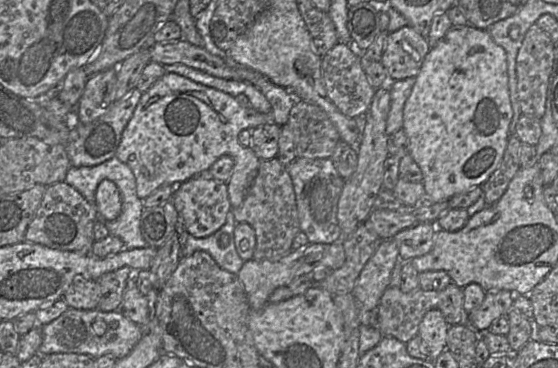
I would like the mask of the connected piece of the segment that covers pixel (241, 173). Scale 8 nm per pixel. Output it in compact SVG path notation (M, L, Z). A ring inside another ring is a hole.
M166 72L142 93L131 119L122 132L115 156L132 170L136 180L137 196L145 199L162 185L175 187L190 178L209 173L209 169L218 158L229 155L234 160L234 167L227 188L231 207L235 209L245 199L261 161L249 146L240 144L238 135L243 130L268 123L274 123L272 112L260 113L252 107L244 107L230 94L196 83L179 74Z

